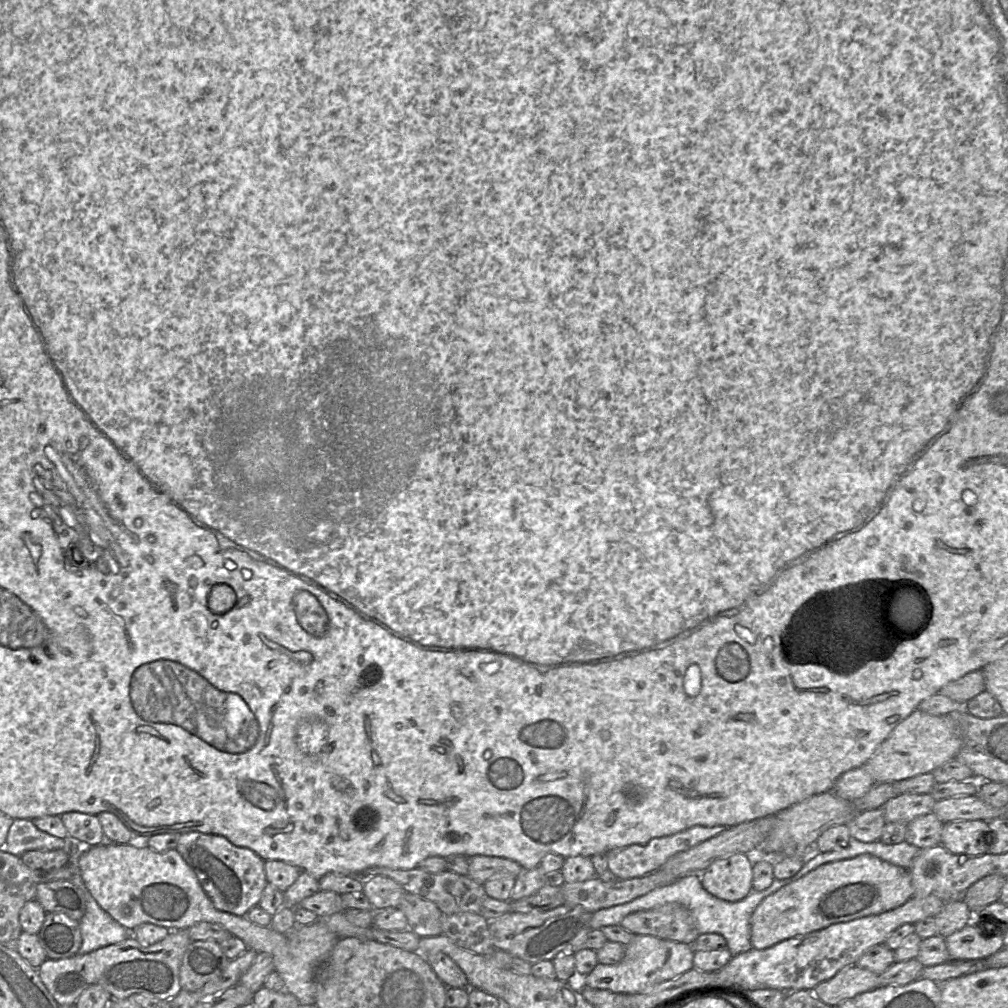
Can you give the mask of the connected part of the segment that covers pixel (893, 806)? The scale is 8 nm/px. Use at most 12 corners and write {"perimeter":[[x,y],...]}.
{"perimeter":[[898,794],[881,808],[886,822],[932,813],[931,794]]}

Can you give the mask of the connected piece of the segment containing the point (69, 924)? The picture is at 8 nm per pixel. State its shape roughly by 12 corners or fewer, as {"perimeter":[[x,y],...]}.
{"perimeter":[[46,913],[37,935],[48,959],[74,956],[79,922]]}

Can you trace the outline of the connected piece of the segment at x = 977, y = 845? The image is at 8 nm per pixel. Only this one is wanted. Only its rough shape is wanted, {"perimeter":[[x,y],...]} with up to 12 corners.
{"perimeter":[[988,821],[944,823],[941,845],[957,855],[988,853]]}

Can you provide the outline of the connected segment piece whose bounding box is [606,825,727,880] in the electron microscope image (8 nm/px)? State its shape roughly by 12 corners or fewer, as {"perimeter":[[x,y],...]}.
{"perimeter":[[693,826],[606,852],[619,880],[642,877],[722,833]]}

